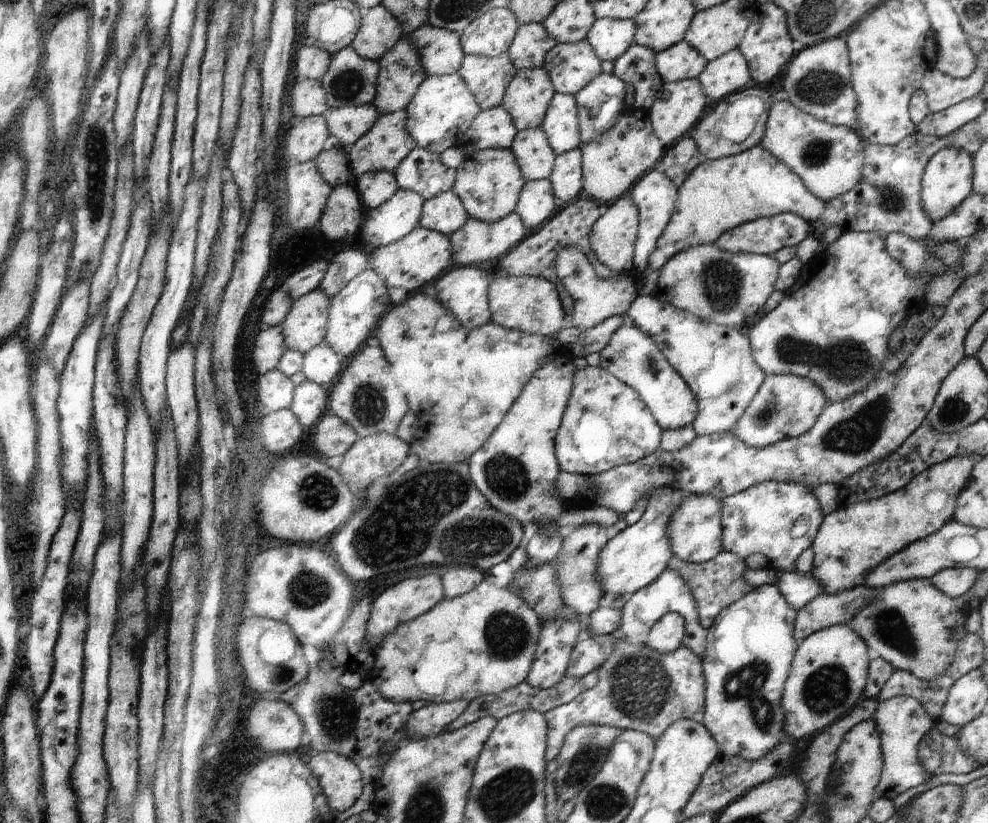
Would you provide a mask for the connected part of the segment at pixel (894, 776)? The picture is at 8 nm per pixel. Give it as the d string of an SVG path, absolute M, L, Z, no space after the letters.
M900 695L885 701L879 701L872 720L876 723L883 758L883 769L875 795L894 799L901 792L913 786L924 784L932 775L926 772L919 761L917 746L919 742L934 728L936 721L924 710L918 700Z

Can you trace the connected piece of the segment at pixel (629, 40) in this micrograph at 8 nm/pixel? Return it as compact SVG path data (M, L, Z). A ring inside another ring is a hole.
M596 19L588 31L587 41L601 62L615 61L634 44L636 23L633 19Z

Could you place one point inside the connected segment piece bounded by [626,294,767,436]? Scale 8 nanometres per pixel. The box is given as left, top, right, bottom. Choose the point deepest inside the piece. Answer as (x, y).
(716, 362)

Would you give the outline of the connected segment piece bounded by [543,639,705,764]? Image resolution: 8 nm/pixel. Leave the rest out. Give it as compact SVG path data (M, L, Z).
M616 640L610 656L596 668L599 680L595 687L543 714L547 722L547 764L558 756L570 729L578 725L610 725L624 731L640 731L657 739L678 719L702 723L705 678L701 659L683 644L674 652L659 653L647 645Z

